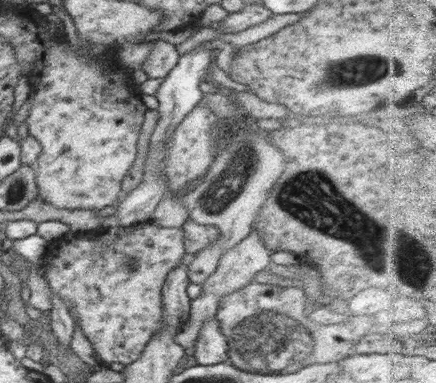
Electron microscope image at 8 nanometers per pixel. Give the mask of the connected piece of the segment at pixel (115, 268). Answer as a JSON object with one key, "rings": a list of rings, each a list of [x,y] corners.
{"rings":[[[145,225],[145,227],[141,227],[141,229],[135,229],[135,231],[133,231],[133,233],[129,233],[129,235],[117,237],[115,241],[111,242],[110,246],[107,247],[107,250],[104,250],[104,252],[107,253],[107,255],[105,255],[105,266],[101,266],[101,263],[99,263],[99,265],[95,264],[97,260],[96,257],[99,257],[99,247],[101,247],[101,242],[98,242],[98,237],[96,238],[97,247],[89,247],[89,251],[85,251],[85,255],[81,255],[81,237],[89,237],[89,233],[76,236],[69,235],[50,241],[48,251],[42,258],[43,262],[45,262],[45,268],[47,268],[47,276],[45,280],[52,288],[52,291],[54,291],[54,293],[56,293],[56,295],[65,302],[67,310],[70,311],[70,316],[75,320],[76,325],[79,324],[79,328],[81,328],[83,336],[86,336],[86,339],[91,343],[93,350],[95,351],[96,358],[101,361],[107,361],[106,366],[124,367],[127,364],[133,363],[140,356],[140,353],[145,349],[149,340],[151,340],[151,338],[153,338],[153,336],[161,330],[161,326],[163,326],[162,319],[164,319],[164,305],[162,298],[162,285],[165,283],[166,276],[169,275],[175,267],[179,267],[184,260],[189,258],[186,254],[186,247],[184,244],[185,232],[183,232],[183,227],[167,228],[159,225]]]}

